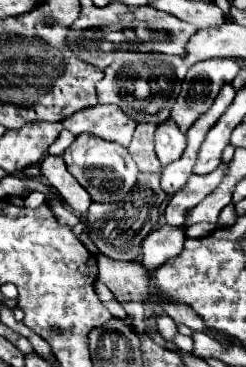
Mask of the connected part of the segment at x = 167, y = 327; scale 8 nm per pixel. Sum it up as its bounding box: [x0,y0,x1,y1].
[157,313,177,339]

